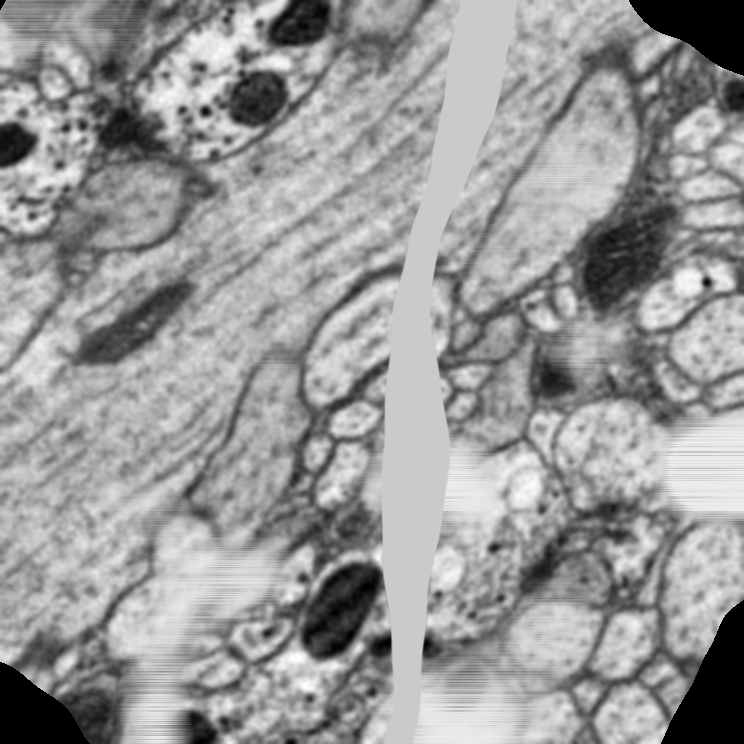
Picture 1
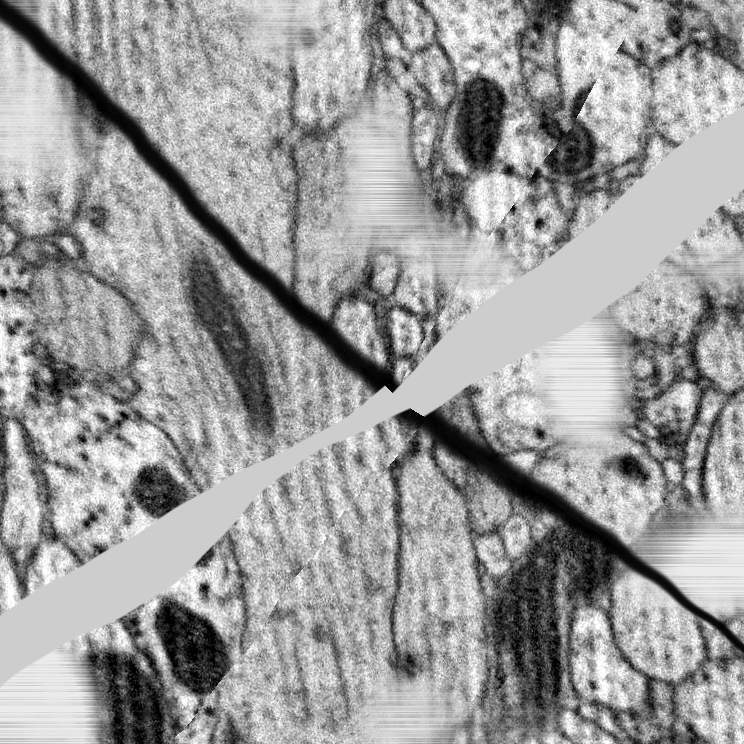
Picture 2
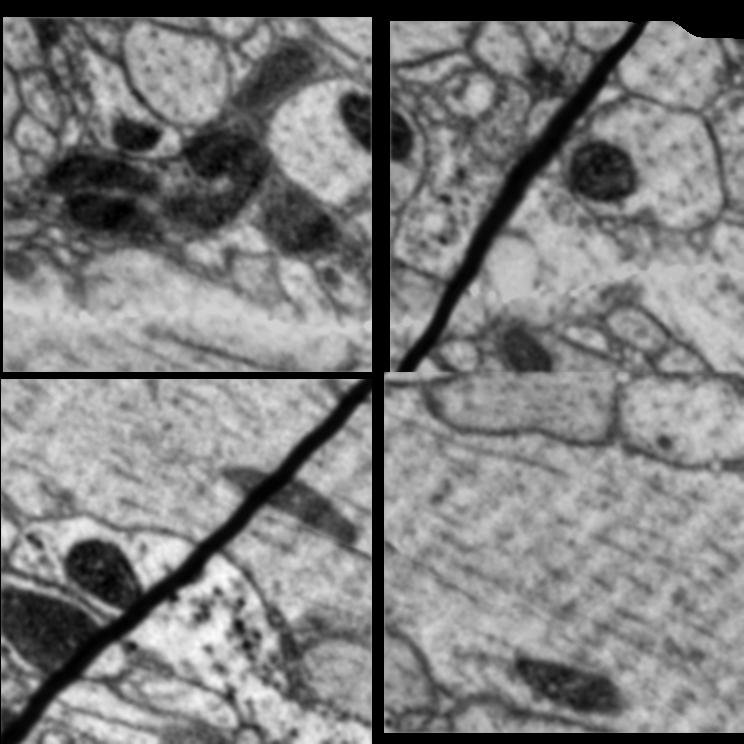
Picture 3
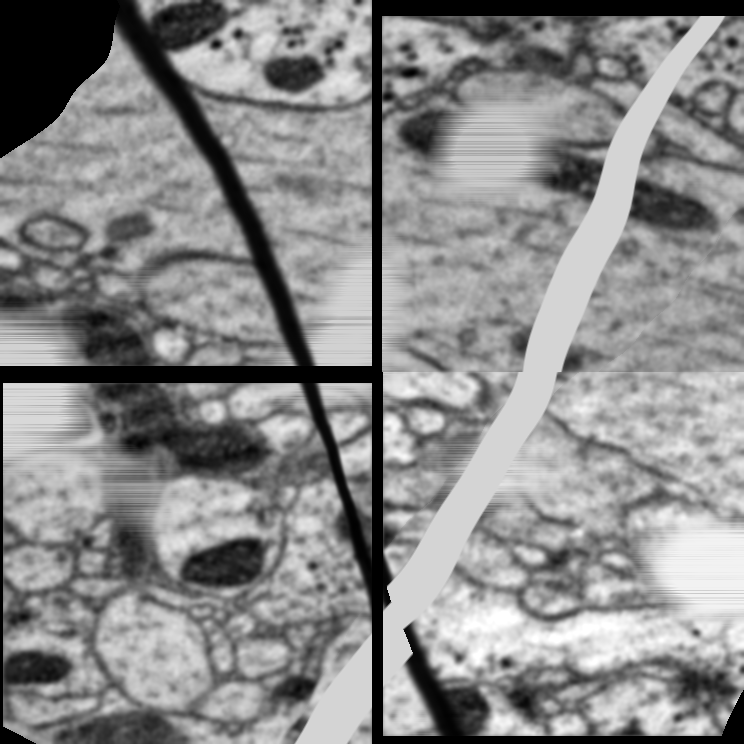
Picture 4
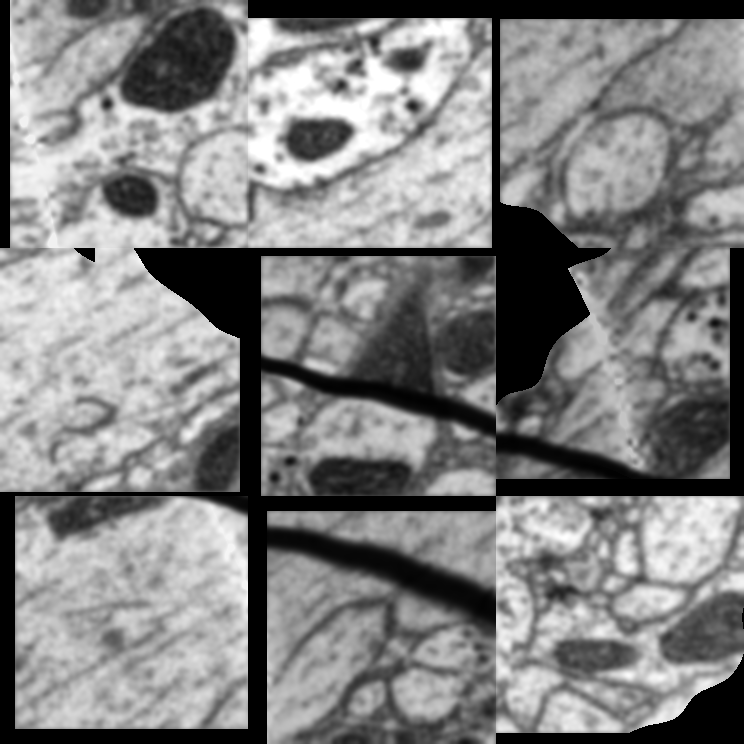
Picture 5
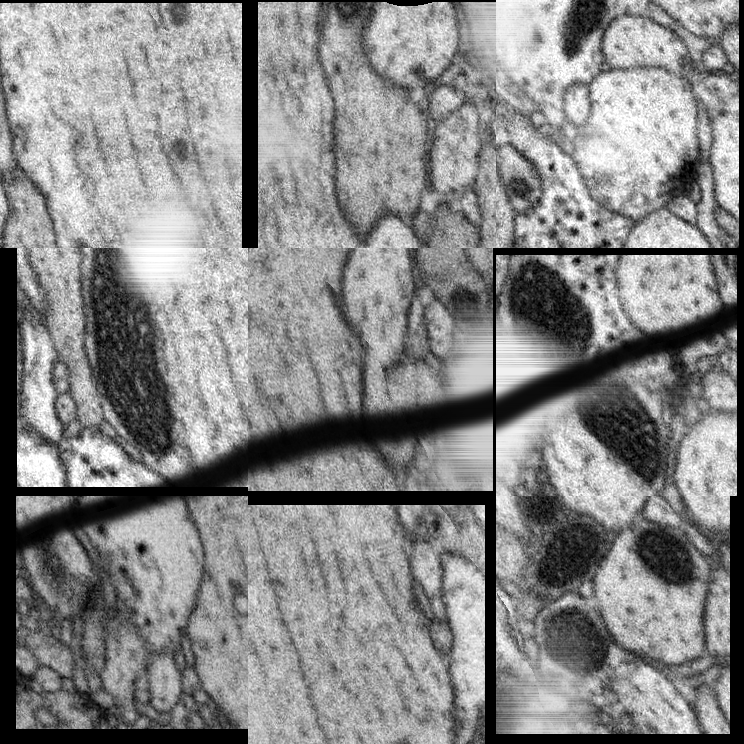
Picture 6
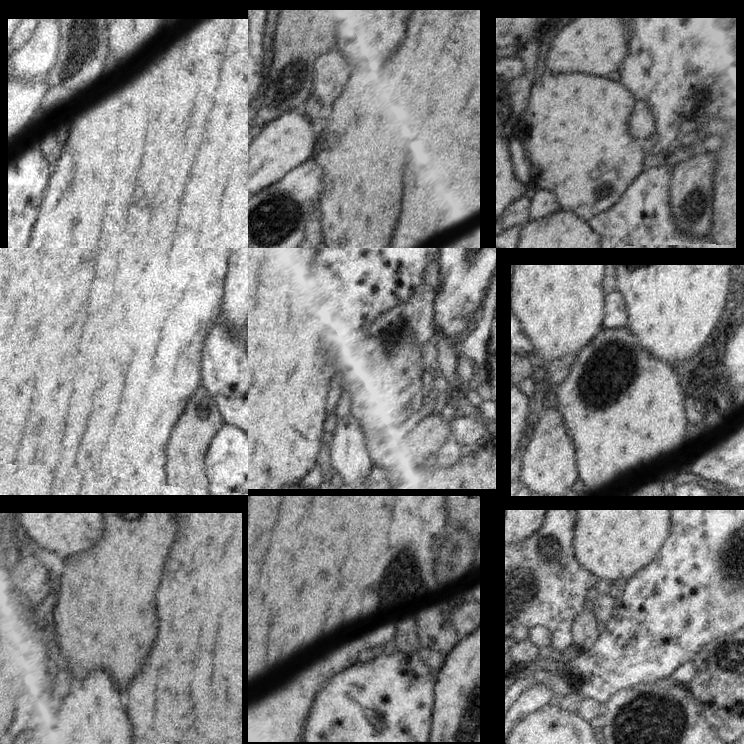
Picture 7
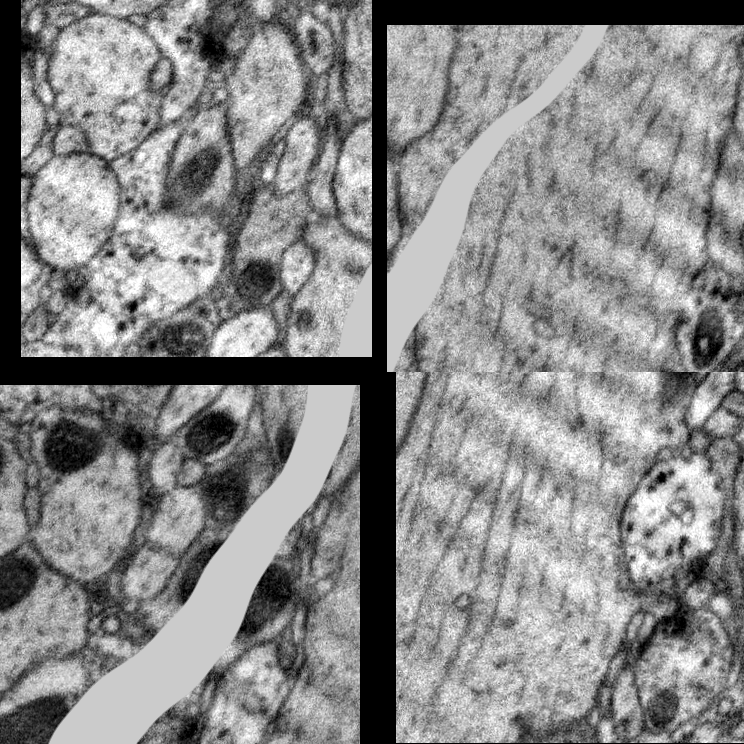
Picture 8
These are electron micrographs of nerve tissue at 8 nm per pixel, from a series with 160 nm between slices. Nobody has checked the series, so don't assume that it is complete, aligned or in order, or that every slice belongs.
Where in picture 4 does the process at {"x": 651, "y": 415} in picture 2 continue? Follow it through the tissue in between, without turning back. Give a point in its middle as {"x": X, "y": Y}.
{"x": 258, "y": 655}

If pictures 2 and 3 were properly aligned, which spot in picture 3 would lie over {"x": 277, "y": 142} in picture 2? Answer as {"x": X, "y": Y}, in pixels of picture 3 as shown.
{"x": 568, "y": 460}

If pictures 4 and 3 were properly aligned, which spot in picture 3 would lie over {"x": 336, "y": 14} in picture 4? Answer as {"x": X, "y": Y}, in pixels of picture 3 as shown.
{"x": 183, "y": 634}

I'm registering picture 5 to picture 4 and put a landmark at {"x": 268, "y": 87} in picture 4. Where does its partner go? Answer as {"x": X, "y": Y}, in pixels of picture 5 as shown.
{"x": 349, "y": 151}

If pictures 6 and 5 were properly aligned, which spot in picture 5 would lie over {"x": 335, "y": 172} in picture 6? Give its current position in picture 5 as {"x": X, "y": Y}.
{"x": 674, "y": 25}

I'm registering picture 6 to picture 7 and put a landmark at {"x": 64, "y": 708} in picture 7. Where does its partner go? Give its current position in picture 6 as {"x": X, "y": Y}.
{"x": 424, "y": 226}

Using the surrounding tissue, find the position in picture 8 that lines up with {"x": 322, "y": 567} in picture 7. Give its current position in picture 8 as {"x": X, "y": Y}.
{"x": 587, "y": 342}

